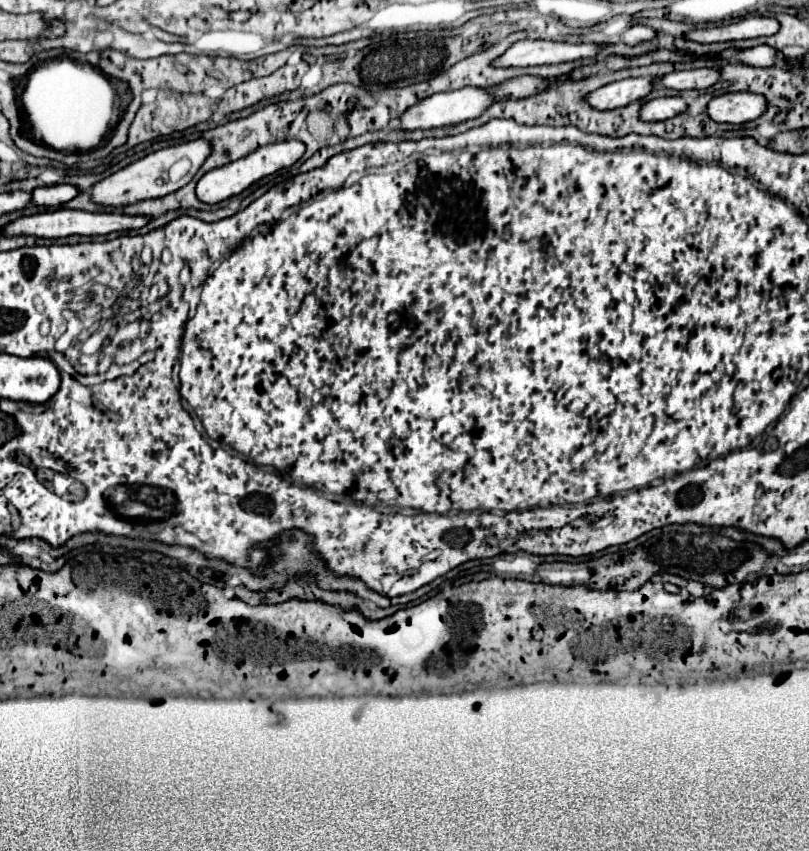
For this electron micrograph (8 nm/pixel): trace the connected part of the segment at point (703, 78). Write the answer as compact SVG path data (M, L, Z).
M690 69L690 71L674 71L656 79L656 87L668 87L676 91L684 89L706 89L718 81L716 69Z

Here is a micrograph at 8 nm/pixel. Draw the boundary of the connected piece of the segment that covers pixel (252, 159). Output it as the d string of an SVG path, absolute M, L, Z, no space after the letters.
M290 139L290 141L280 141L280 143L272 143L272 145L264 145L258 147L254 153L250 153L248 157L242 157L234 163L228 163L224 167L212 169L208 171L196 185L196 195L200 201L204 203L220 203L224 199L230 199L232 195L242 193L244 189L248 189L252 183L260 181L262 177L268 177L280 169L286 169L290 165L294 165L300 157L304 155L304 143Z

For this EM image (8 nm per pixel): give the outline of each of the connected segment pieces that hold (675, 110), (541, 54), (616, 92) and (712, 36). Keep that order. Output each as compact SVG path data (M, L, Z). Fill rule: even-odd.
M660 97L646 101L640 109L642 121L664 121L686 109L686 103L680 97Z
M516 41L504 55L494 59L494 67L528 67L528 65L544 65L544 63L564 63L576 61L582 57L594 57L598 53L598 45L570 45L556 41Z
M638 77L638 79L622 79L608 83L606 87L600 87L586 95L586 101L590 107L606 111L606 109L618 109L624 107L640 97L646 97L652 89L654 79L652 77Z
M744 17L730 25L696 29L686 37L698 43L716 43L716 41L740 41L740 39L754 39L762 35L774 35L778 31L778 21L772 17Z

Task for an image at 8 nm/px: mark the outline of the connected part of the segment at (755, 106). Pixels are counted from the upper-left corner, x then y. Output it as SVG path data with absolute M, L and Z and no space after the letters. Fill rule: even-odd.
M726 93L708 103L710 119L718 123L746 123L766 111L766 99L754 93Z

